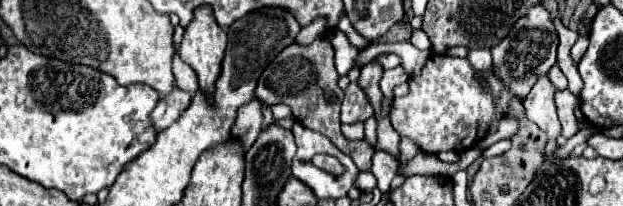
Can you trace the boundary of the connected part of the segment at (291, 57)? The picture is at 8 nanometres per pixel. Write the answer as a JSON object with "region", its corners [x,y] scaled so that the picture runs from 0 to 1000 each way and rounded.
{"region":[[[509,184],[496,223],[467,214],[425,330],[413,408],[413,476],[432,515],[461,505],[480,602],[522,650],[544,728],[560,748],[576,825],[596,816],[596,757],[602,718],[589,680],[557,680],[547,641],[544,515],[551,485],[551,437],[541,408],[541,340],[535,301],[535,223],[525,184]]]}

